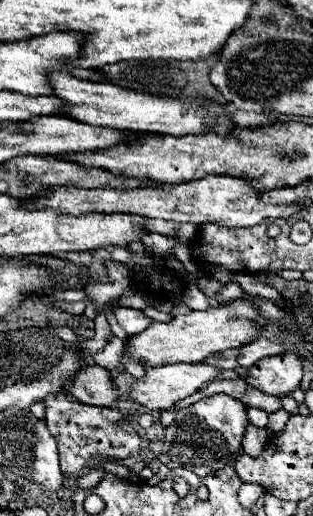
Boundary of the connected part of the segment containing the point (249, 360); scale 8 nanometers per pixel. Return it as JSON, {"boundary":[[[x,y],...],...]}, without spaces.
{"boundary":[[[259,338],[251,344],[245,344],[237,356],[237,364],[251,368],[257,360],[267,358],[267,356],[277,356],[277,354],[285,354],[287,346],[283,342],[273,342],[267,338]]]}

